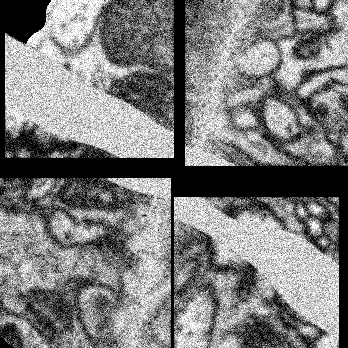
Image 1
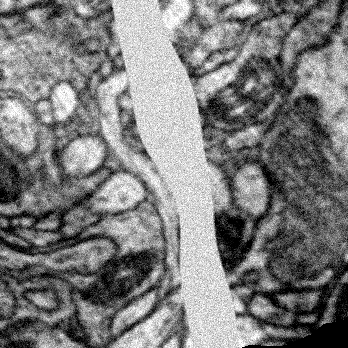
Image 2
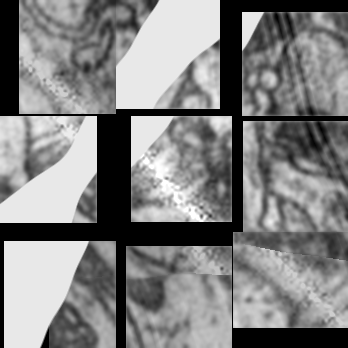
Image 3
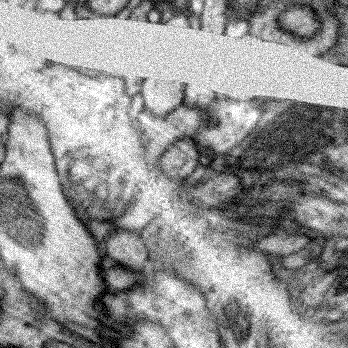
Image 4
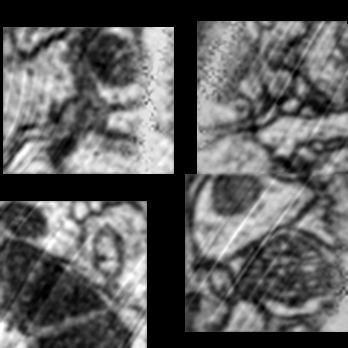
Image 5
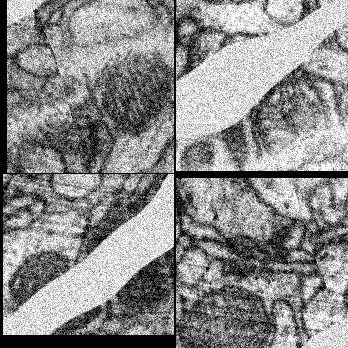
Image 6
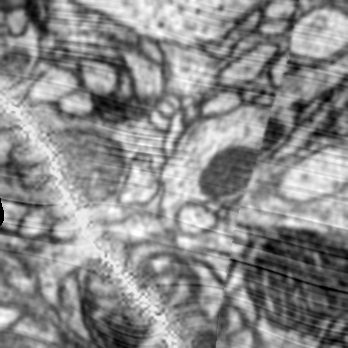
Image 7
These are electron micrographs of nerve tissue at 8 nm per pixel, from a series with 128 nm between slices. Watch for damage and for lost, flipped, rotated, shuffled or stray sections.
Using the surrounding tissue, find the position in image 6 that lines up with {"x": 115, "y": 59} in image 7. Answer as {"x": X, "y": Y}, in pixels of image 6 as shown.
{"x": 249, "y": 227}

